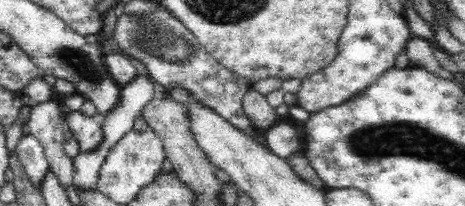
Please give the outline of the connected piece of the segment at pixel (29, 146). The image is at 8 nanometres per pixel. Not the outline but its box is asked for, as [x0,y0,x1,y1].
[16,133,48,186]

